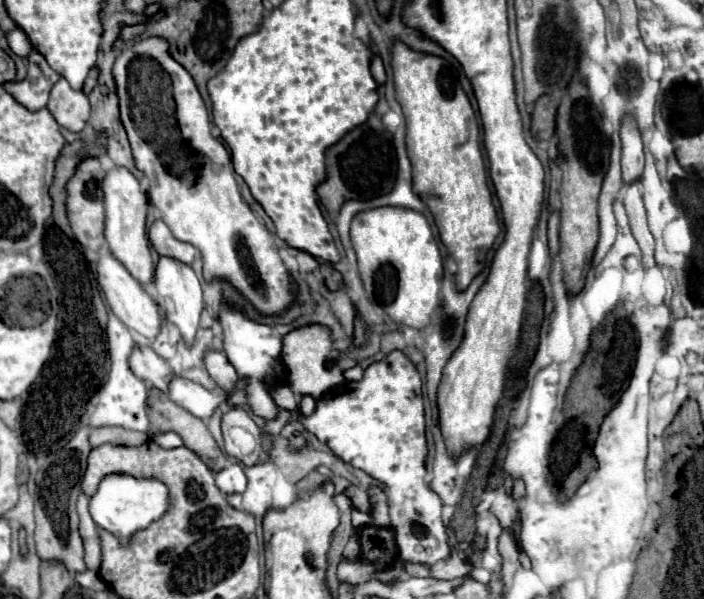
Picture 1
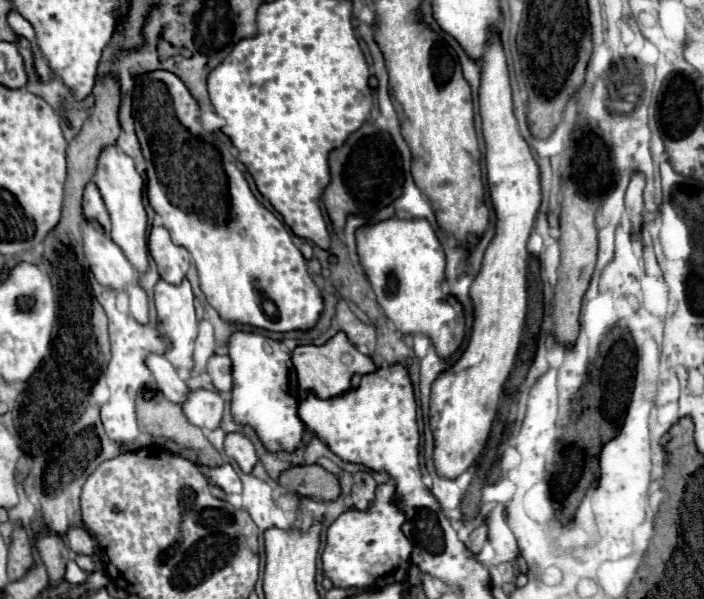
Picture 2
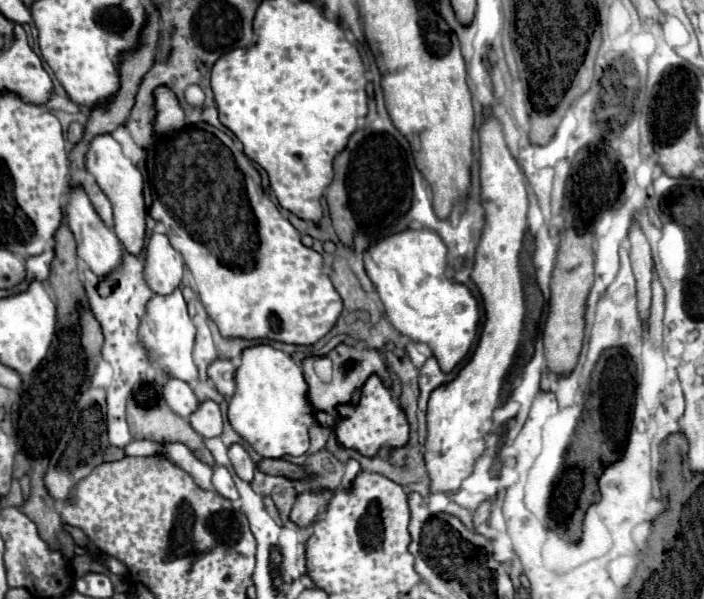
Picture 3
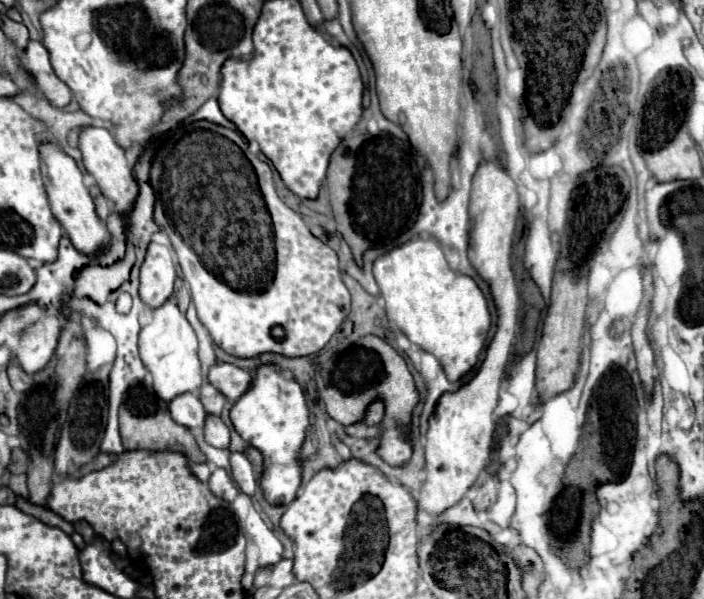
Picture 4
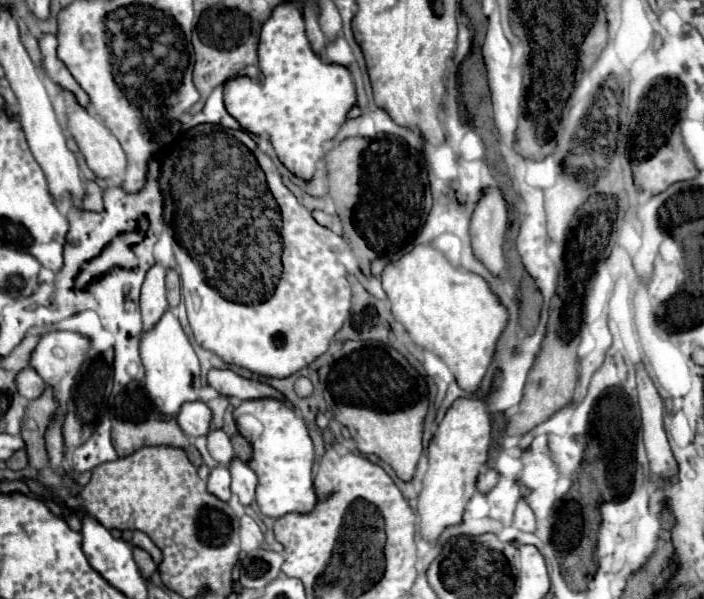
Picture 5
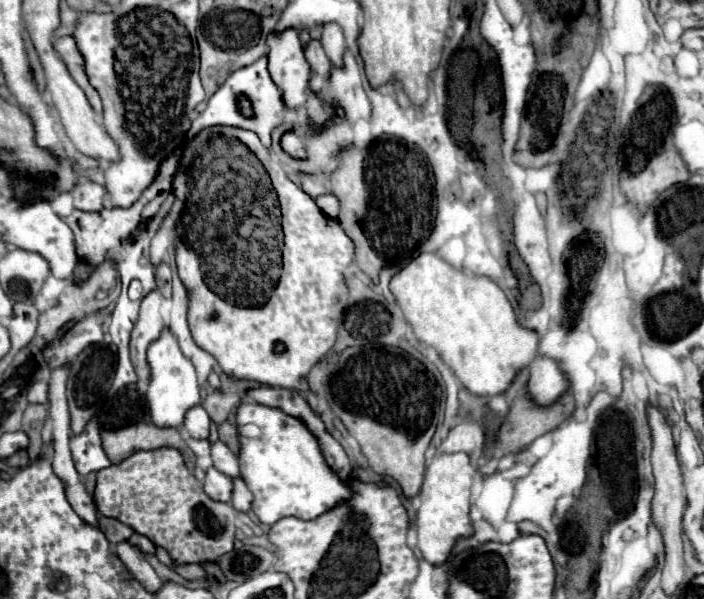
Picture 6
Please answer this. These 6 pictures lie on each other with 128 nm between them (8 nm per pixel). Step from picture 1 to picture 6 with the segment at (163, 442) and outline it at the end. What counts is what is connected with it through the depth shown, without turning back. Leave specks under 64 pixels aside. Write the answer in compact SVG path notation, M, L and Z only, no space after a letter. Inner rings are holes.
M208 468L206 480L204 480L204 492L216 502L230 502L230 498L232 498L232 478L224 476L216 468Z

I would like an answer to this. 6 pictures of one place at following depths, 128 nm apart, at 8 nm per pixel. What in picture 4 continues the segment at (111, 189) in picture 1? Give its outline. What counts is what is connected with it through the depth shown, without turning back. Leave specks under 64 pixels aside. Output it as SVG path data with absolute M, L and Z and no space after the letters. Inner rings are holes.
M84 126L80 130L80 152L82 152L82 162L86 170L96 178L102 194L112 200L114 208L128 208L132 200L136 200L136 180L132 180L132 168L126 160L124 150L116 144L114 136L106 128L98 126Z

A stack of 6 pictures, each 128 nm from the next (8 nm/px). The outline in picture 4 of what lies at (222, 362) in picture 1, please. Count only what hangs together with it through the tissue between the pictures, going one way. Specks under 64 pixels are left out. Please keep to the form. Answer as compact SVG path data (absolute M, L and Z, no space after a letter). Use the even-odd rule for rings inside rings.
M216 364L210 368L208 380L226 398L238 400L252 384L252 374L234 364Z

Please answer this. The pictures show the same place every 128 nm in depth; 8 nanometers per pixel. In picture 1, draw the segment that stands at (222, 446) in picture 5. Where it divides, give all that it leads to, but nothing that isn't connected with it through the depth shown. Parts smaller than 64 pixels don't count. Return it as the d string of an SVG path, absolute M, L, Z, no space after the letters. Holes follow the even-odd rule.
M180 376L172 378L170 390L168 390L168 396L180 408L184 408L186 412L190 412L192 416L196 416L200 420L208 420L214 414L214 410L228 400L230 394L232 392L212 392L212 390L206 390L204 386L192 382L192 380L180 378Z

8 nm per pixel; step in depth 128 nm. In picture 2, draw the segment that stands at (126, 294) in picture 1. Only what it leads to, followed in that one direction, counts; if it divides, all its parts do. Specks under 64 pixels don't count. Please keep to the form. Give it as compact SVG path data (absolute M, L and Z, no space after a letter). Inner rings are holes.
M82 220L82 242L84 242L84 254L86 254L86 260L90 264L90 270L92 274L96 276L96 280L102 284L102 286L108 286L108 288L114 288L114 290L124 290L130 298L130 314L140 322L140 324L146 324L148 322L148 296L146 292L140 288L140 284L136 284L136 268L128 262L128 258L124 256L124 252L120 250L120 246L104 232L104 228L94 222L94 220Z

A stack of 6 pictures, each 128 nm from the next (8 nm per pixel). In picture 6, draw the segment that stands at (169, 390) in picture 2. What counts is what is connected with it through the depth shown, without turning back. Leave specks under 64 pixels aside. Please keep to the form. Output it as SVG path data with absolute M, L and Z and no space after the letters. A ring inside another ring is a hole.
M202 406L192 408L192 412L188 412L188 416L184 420L184 428L190 432L192 438L206 440L210 434L210 418L208 418L206 410Z

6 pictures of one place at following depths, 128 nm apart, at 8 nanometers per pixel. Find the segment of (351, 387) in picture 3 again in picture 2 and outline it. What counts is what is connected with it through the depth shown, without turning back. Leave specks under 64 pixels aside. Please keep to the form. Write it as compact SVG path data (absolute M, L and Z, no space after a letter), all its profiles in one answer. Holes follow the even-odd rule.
M338 332L330 342L324 346L298 346L292 352L292 362L298 372L298 388L300 400L310 396L312 392L318 398L334 398L350 390L350 380L354 374L370 374L376 370L376 364L370 356L358 352L358 348L346 338L344 332Z

